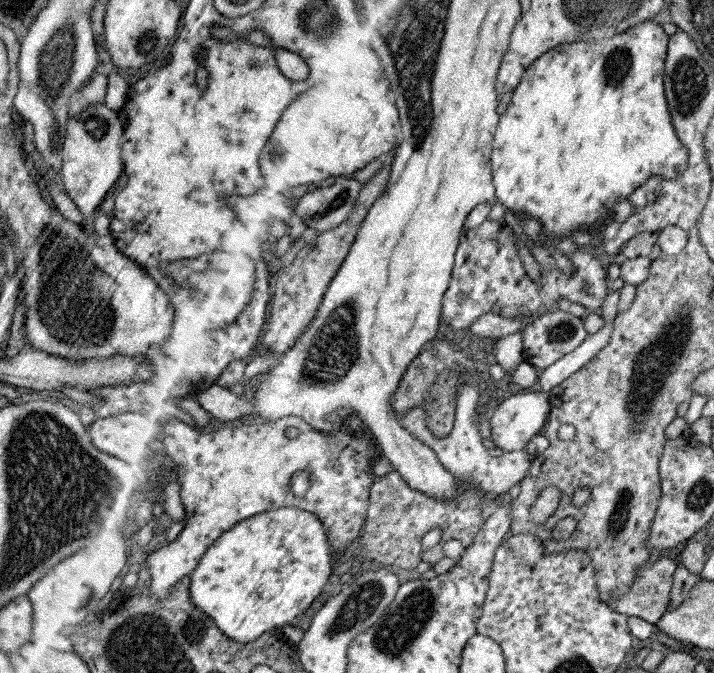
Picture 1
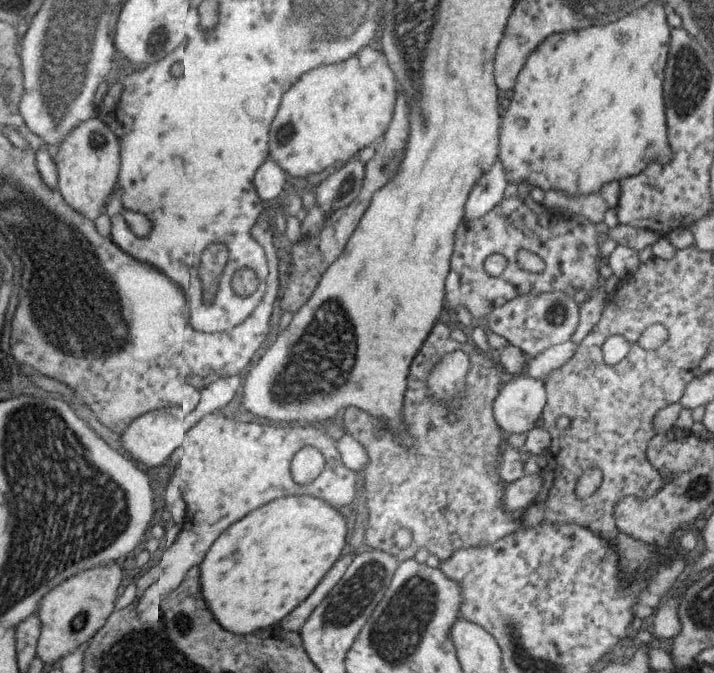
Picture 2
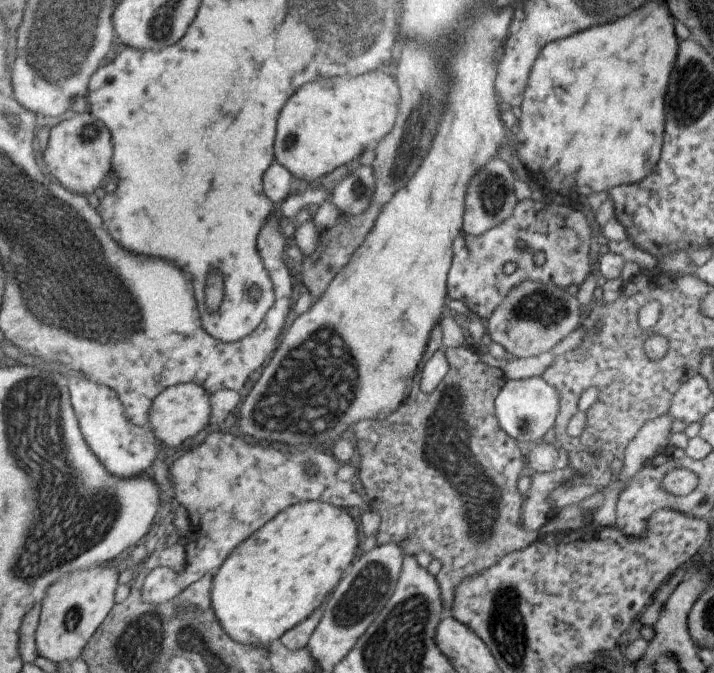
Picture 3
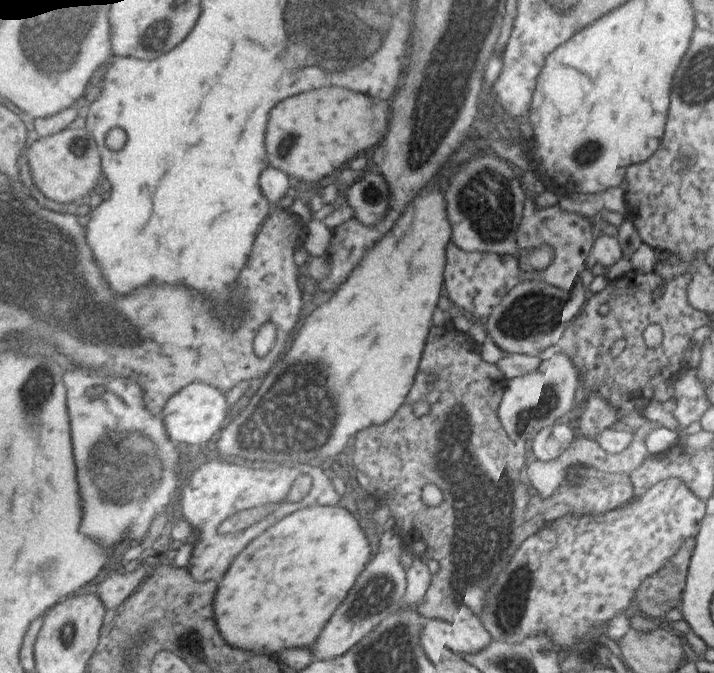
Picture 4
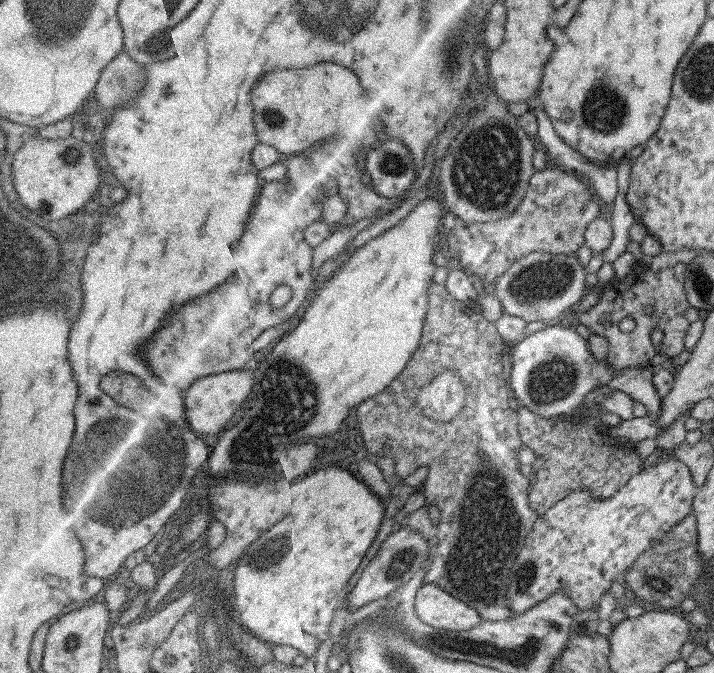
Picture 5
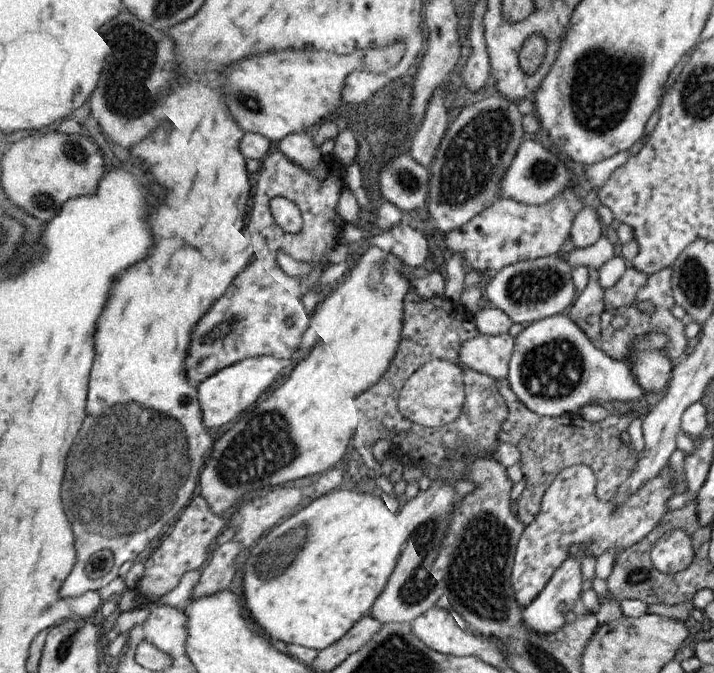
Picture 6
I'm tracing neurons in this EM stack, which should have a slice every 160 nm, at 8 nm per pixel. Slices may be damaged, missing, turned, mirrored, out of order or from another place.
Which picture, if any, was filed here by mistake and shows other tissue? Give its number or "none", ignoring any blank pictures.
none

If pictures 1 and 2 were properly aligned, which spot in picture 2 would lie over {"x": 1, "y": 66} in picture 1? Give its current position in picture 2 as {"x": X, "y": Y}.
{"x": 4, "y": 73}

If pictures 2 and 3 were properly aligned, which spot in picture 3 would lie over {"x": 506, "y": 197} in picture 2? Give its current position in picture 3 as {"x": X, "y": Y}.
{"x": 505, "y": 210}

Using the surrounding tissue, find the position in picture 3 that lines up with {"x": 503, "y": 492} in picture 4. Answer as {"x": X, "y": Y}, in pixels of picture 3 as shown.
{"x": 500, "y": 503}

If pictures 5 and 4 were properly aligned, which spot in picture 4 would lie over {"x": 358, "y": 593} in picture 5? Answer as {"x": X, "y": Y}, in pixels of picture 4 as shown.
{"x": 354, "y": 622}

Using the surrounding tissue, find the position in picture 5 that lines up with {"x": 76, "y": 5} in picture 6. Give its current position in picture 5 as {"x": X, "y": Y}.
{"x": 82, "y": 34}

